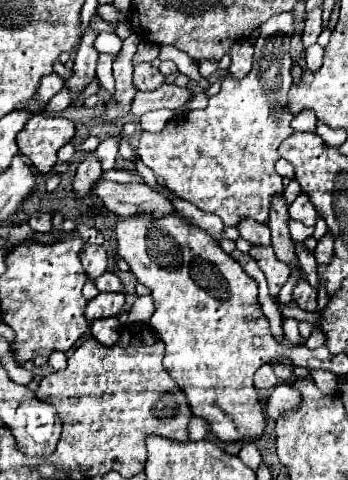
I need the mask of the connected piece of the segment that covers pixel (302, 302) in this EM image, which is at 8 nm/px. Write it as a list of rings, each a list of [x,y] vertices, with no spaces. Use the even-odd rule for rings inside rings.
[[[301,277],[297,281],[297,287],[293,289],[293,299],[305,311],[315,311],[317,309],[317,291],[307,283],[305,277]]]

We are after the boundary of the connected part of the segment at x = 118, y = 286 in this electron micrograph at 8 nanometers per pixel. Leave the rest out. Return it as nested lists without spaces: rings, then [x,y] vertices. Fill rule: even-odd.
[[[103,273],[103,277],[99,277],[99,281],[95,283],[97,285],[97,289],[101,291],[101,293],[111,293],[111,291],[121,291],[121,293],[125,293],[125,289],[123,289],[123,283],[119,281],[119,277],[115,275],[115,273]]]

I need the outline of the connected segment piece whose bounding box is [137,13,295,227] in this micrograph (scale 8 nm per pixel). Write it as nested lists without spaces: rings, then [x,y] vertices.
[[[279,13],[271,17],[263,27],[259,27],[259,37],[255,45],[253,69],[243,79],[225,77],[221,91],[209,99],[203,111],[185,111],[181,117],[173,117],[163,131],[143,133],[139,139],[137,153],[141,161],[163,179],[163,185],[197,205],[205,213],[221,217],[223,225],[239,225],[243,219],[255,219],[263,225],[269,221],[269,207],[275,195],[285,191],[283,177],[277,175],[275,163],[279,161],[279,145],[295,131],[291,129],[293,115],[287,111],[287,91],[291,87],[291,63],[289,63],[289,39],[293,35],[293,13]]]

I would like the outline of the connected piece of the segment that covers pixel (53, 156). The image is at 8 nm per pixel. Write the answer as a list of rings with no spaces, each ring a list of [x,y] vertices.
[[[33,115],[17,137],[17,147],[27,155],[33,167],[47,175],[57,163],[57,149],[75,135],[75,123],[55,115]]]

